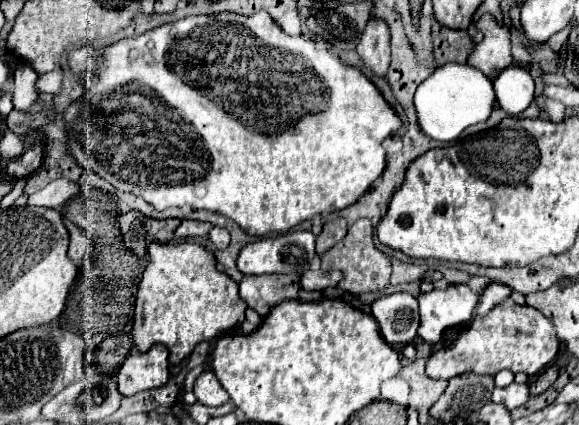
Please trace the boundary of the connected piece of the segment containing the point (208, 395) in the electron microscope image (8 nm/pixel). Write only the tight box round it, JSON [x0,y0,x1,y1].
[194,368,230,406]

